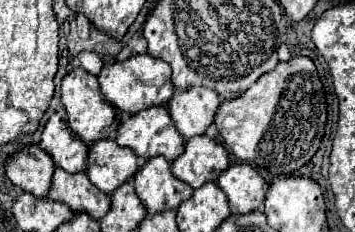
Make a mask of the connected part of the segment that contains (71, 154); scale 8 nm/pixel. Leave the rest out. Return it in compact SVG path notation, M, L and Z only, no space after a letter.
M54 112L46 122L40 146L52 156L56 166L64 168L66 172L86 170L88 146L78 140L78 136L70 130L58 112Z

